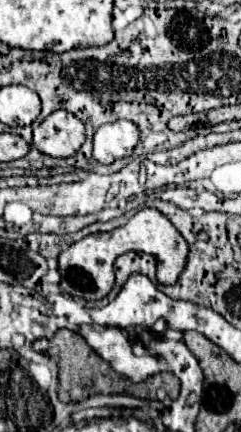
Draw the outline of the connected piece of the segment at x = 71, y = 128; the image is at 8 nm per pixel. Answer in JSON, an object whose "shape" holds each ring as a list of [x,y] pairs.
{"shape":[[[56,110],[46,116],[44,122],[34,130],[34,146],[48,156],[68,158],[78,152],[84,144],[84,124],[66,110]]]}

